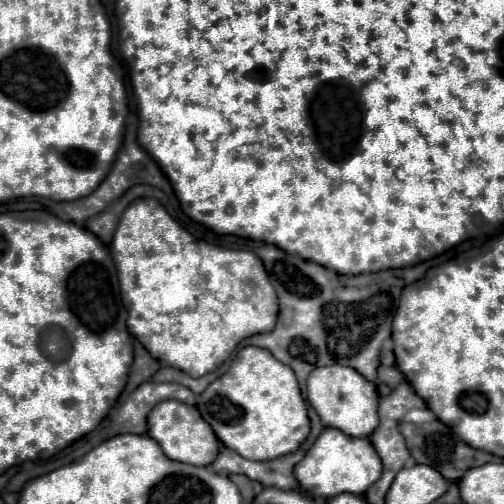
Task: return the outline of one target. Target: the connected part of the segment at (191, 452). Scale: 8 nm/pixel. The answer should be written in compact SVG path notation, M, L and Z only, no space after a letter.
M165 400L159 402L147 416L149 436L157 440L163 454L171 460L193 464L193 466L209 466L219 454L219 440L213 434L211 426L201 418L195 406L187 406L179 400Z

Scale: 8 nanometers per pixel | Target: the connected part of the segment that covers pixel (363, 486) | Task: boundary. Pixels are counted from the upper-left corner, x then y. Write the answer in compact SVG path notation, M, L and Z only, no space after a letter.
M325 428L317 442L307 450L305 458L293 468L293 476L297 478L301 490L311 498L333 498L337 492L353 492L363 496L365 490L379 480L381 472L381 460L369 438L353 438L337 428Z

